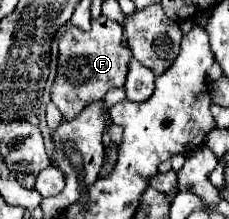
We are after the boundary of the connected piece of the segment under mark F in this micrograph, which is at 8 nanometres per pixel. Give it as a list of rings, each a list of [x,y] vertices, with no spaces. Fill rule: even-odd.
[[[99,16],[91,22],[89,32],[81,32],[77,26],[69,26],[59,38],[59,60],[57,76],[51,88],[51,100],[57,104],[65,120],[73,120],[87,104],[101,100],[107,90],[117,88],[125,82],[127,62],[131,52],[127,46],[121,46],[123,28],[107,16]]]

